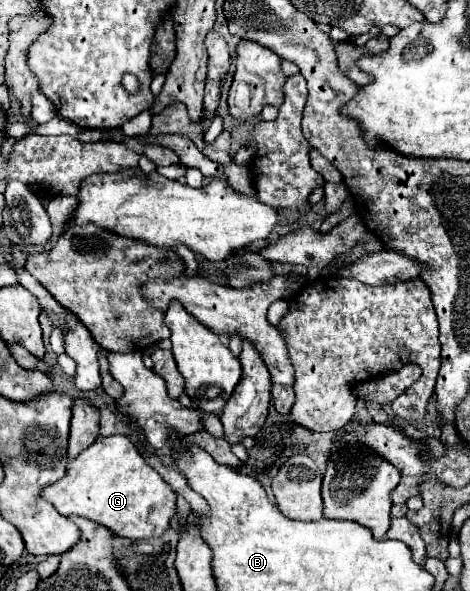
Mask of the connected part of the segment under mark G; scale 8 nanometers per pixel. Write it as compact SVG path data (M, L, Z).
M123 434L99 436L95 444L77 456L77 460L69 462L63 480L43 490L43 498L63 516L85 516L129 540L151 540L161 536L175 516L175 492L145 462L129 436Z

